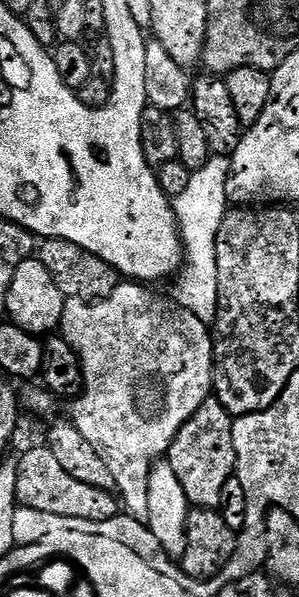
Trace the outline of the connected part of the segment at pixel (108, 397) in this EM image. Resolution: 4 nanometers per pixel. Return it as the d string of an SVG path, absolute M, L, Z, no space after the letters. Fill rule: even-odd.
M120 282L117 283L114 294L100 301L88 303L84 300L65 299L59 326L64 340L70 342L79 354L84 371L84 391L71 401L71 422L82 433L82 438L86 438L86 442L90 442L90 446L102 454L102 462L110 466L123 511L134 519L143 521L147 521L150 514L150 470L161 458L167 457L168 447L174 442L178 430L190 422L194 410L198 410L202 402L210 399L213 391L212 334L209 325L194 318L194 314L181 308L175 299L168 297L167 300L148 288L151 287L140 282ZM148 372L164 372L164 376L174 380L174 386L168 390L170 398L166 400L166 416L162 426L144 422L132 406L134 384Z

